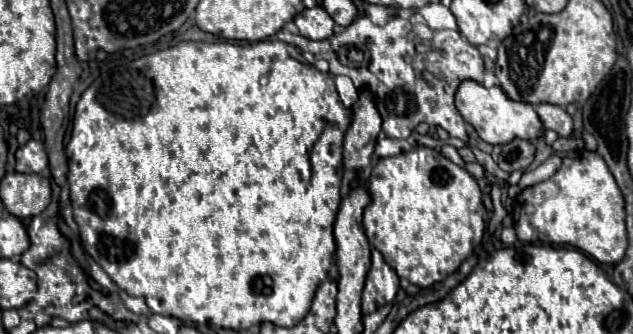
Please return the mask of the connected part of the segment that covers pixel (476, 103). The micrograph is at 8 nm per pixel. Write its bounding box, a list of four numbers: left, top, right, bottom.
[455,80,543,144]

